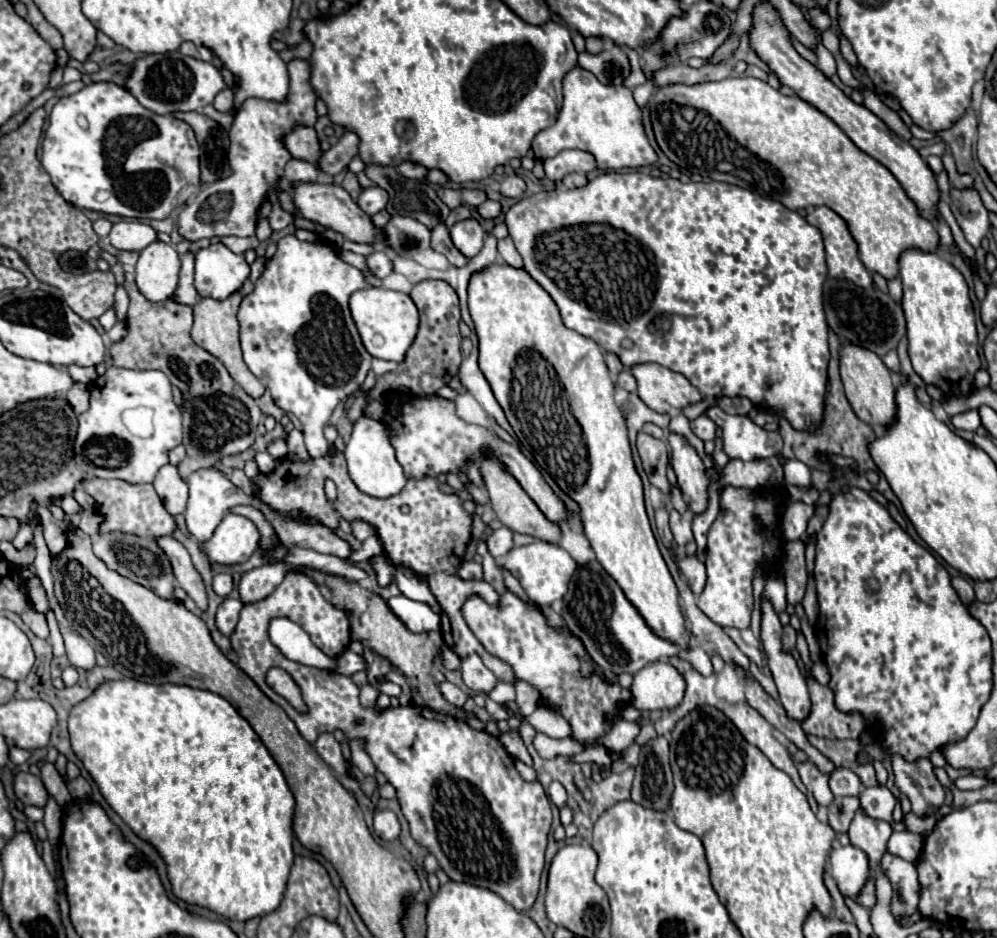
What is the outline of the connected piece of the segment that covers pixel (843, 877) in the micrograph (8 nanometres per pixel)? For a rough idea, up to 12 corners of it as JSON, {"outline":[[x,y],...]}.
{"outline":[[852,844],[830,852],[840,894],[856,902],[870,880],[866,852]]}

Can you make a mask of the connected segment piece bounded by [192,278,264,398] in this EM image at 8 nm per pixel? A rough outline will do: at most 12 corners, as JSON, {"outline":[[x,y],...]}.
{"outline":[[248,278],[228,300],[194,306],[192,340],[260,398],[264,384],[242,360],[236,312],[254,290]]}

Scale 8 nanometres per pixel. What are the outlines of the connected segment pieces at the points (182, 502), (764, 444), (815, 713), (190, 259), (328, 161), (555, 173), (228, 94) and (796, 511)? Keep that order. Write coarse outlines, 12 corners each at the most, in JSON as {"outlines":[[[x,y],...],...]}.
{"outlines":[[[172,464],[160,468],[154,488],[166,510],[186,510],[188,484]],[[720,406],[704,412],[722,430],[730,458],[754,460],[782,452],[778,432]],[[812,676],[806,734],[858,738],[868,730],[860,714],[834,706],[834,692]],[[194,254],[182,256],[180,282],[172,300],[194,306]],[[346,132],[318,158],[318,170],[336,176],[358,154],[358,134]],[[562,150],[544,160],[552,182],[566,174],[596,170],[588,152]],[[232,88],[218,92],[212,104],[218,112],[234,112]],[[790,502],[782,528],[788,542],[800,540],[815,505]]]}

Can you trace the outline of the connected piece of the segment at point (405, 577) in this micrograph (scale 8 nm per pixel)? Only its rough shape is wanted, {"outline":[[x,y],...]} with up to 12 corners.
{"outline":[[402,566],[396,572],[398,590],[416,602],[428,604],[436,614],[440,606],[426,580]]}

